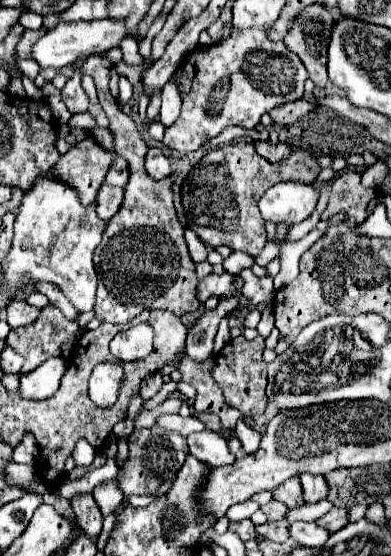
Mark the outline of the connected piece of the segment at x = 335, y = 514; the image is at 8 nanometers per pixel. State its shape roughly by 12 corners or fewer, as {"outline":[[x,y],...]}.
{"outline":[[334,506],[317,520],[330,534],[349,522],[347,508]]}

